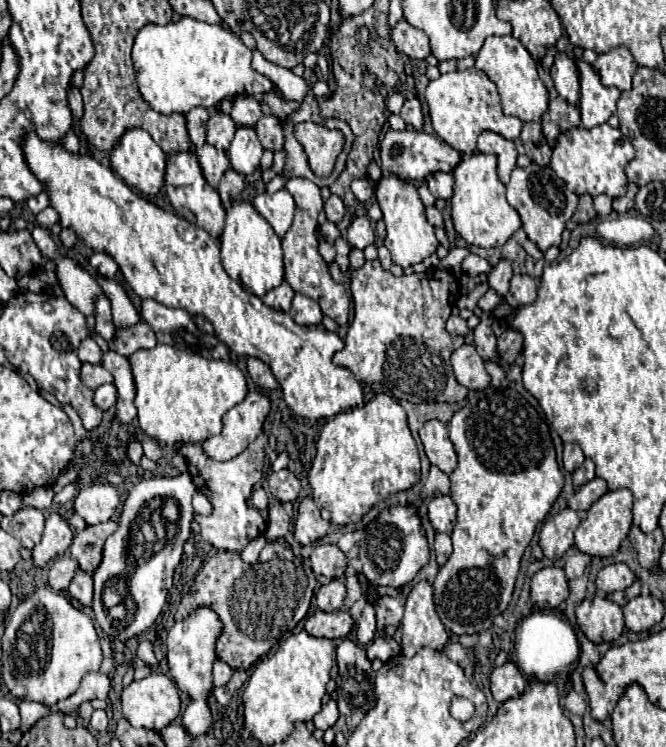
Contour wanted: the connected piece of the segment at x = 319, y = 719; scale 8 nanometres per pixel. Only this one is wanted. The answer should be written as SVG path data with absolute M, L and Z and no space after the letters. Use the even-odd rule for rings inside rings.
M325 694L325 696L323 696L323 708L321 708L321 712L313 718L313 724L315 724L315 728L319 728L319 730L327 730L327 728L331 728L331 726L337 722L337 718L339 718L337 702L335 702L329 694Z

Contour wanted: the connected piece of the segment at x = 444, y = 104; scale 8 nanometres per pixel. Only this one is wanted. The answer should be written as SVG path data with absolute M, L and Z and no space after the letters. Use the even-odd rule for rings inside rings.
M477 68L441 74L437 80L431 80L425 90L425 100L429 106L435 136L439 136L445 144L455 148L463 156L471 156L477 150L477 136L483 130L495 132L507 140L515 140L521 134L523 122L515 116L505 116L501 112L495 84L485 76L485 72Z

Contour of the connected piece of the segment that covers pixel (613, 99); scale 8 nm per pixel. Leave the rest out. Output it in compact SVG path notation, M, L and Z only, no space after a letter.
M569 52L573 62L579 70L581 82L581 98L579 98L579 112L581 112L581 126L593 128L607 122L615 114L615 104L621 96L617 88L607 88L601 82L599 72L587 64L577 52Z

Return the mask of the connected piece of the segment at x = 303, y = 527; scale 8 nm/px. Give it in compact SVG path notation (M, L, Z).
M303 498L295 518L295 530L293 530L295 540L301 546L307 546L323 538L327 532L329 532L329 520L321 518L321 510L313 502L313 498Z

